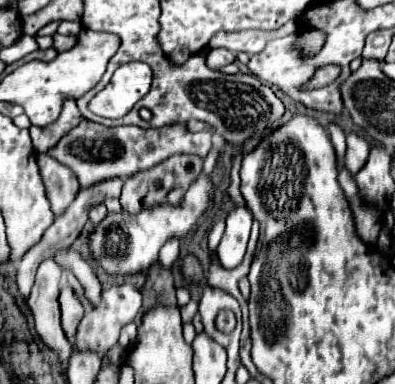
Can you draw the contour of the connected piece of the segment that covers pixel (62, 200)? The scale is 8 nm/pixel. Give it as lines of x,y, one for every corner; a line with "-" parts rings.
41,153
37,155
39,171
47,187
47,197
51,201
51,211
55,215
65,213
65,209
73,203
73,197
77,195
79,181
77,175
73,175
65,165
59,161
53,161
49,155

